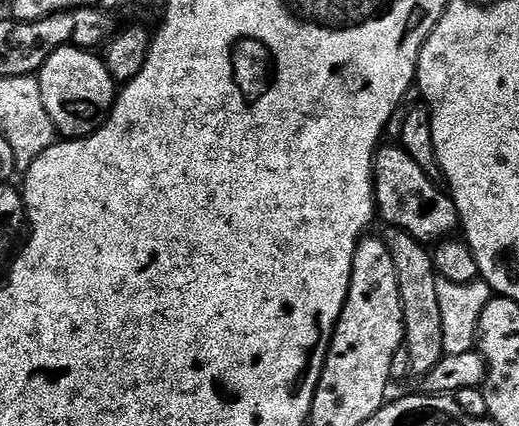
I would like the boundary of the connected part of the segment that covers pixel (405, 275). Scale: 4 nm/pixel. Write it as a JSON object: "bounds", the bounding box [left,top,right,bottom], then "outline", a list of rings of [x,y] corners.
{"bounds":[385,227,444,377],"outline":[[[387,227],[385,233],[385,242],[393,257],[393,265],[397,269],[397,285],[403,306],[403,350],[409,353],[411,375],[422,377],[428,375],[433,365],[437,365],[444,355],[444,332],[440,304],[437,301],[438,278],[435,274],[435,261],[432,252],[409,233],[396,227]]]}

